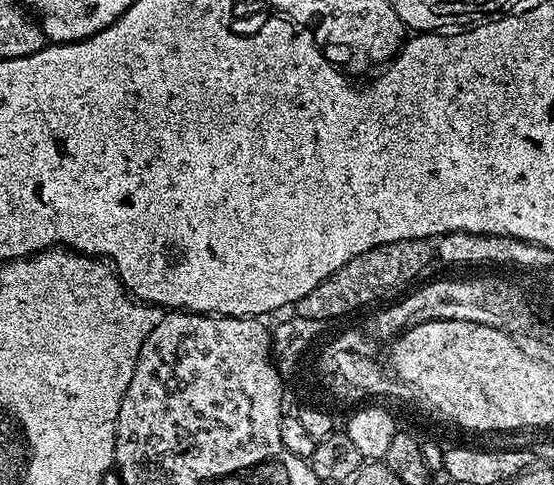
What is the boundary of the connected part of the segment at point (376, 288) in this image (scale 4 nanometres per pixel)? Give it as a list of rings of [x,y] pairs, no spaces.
[[[415,238],[409,242],[393,242],[387,246],[370,248],[370,252],[362,252],[358,256],[351,258],[346,264],[342,264],[342,268],[338,268],[338,272],[334,272],[326,280],[322,280],[322,284],[318,284],[318,288],[314,288],[314,292],[306,292],[306,296],[302,296],[302,300],[295,303],[295,317],[305,318],[306,320],[318,320],[322,324],[328,324],[331,318],[340,318],[343,314],[352,314],[355,310],[362,309],[363,306],[370,306],[368,308],[372,308],[377,304],[384,304],[389,300],[399,299],[413,285],[411,282],[431,262],[434,262],[434,246],[431,241],[423,238]]]

